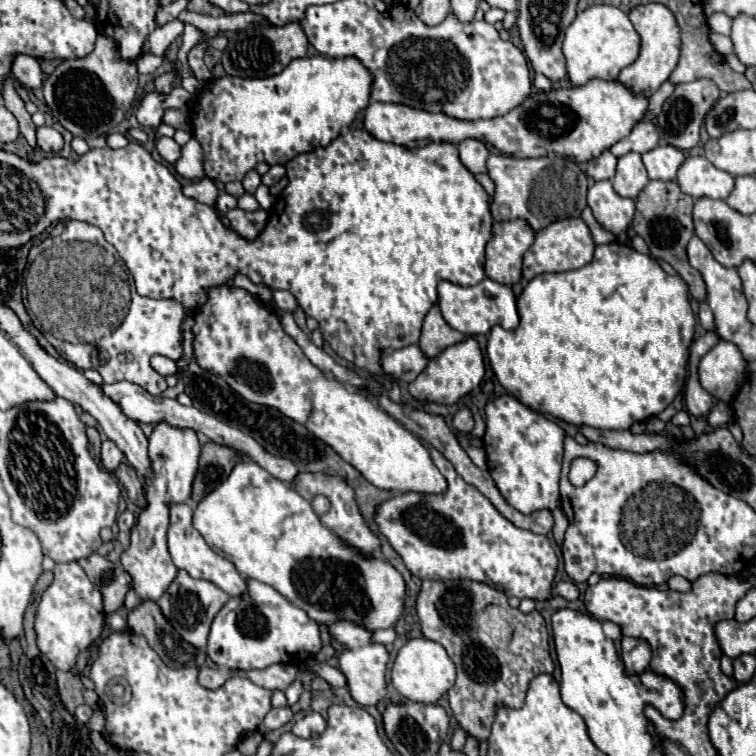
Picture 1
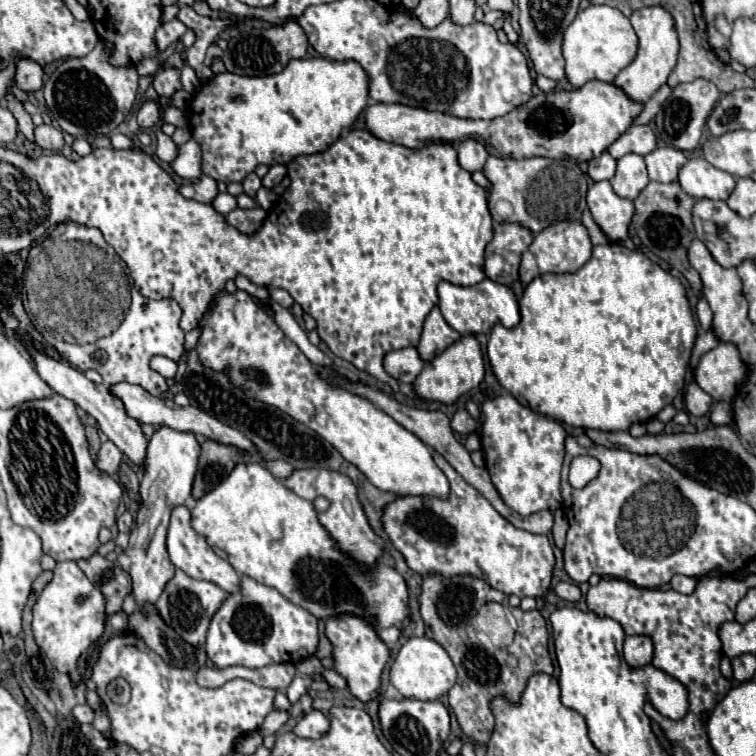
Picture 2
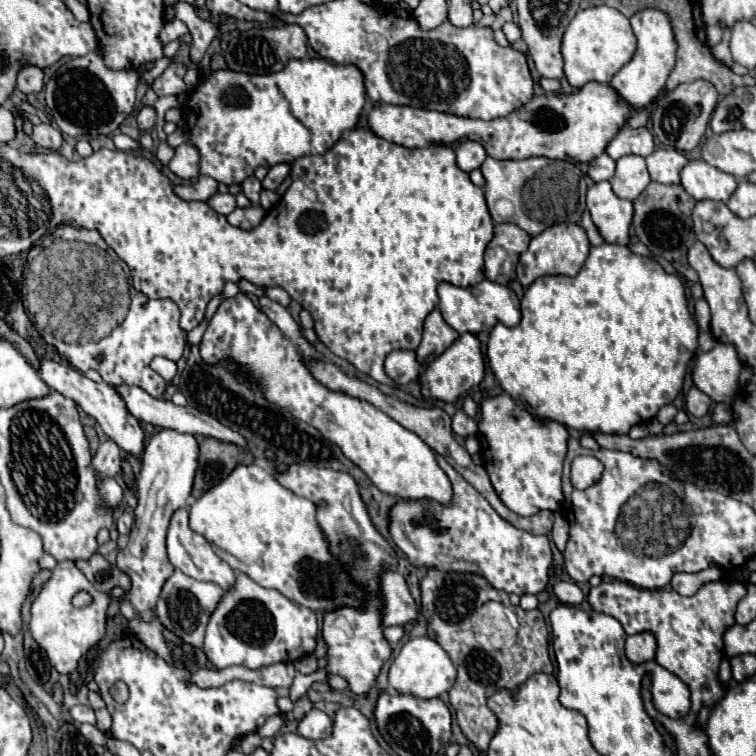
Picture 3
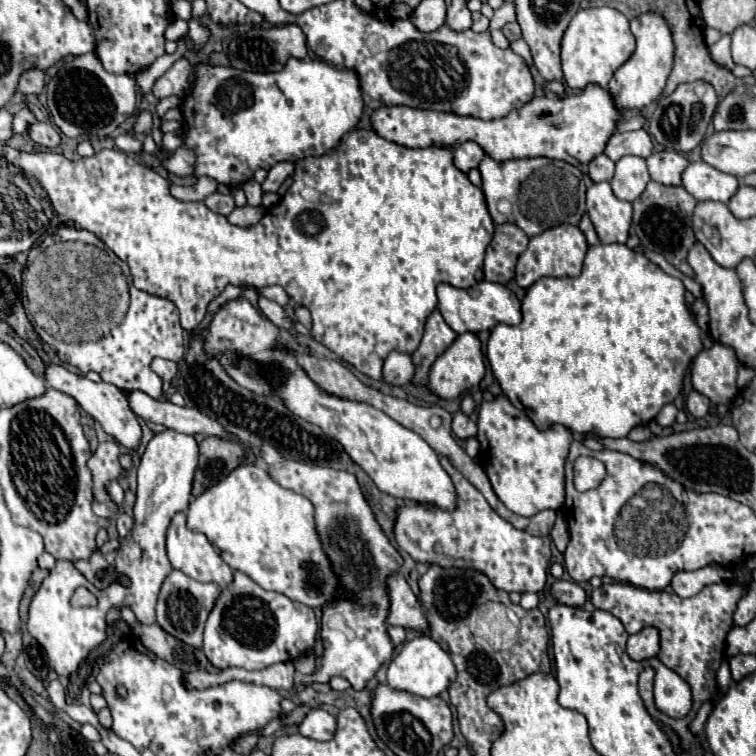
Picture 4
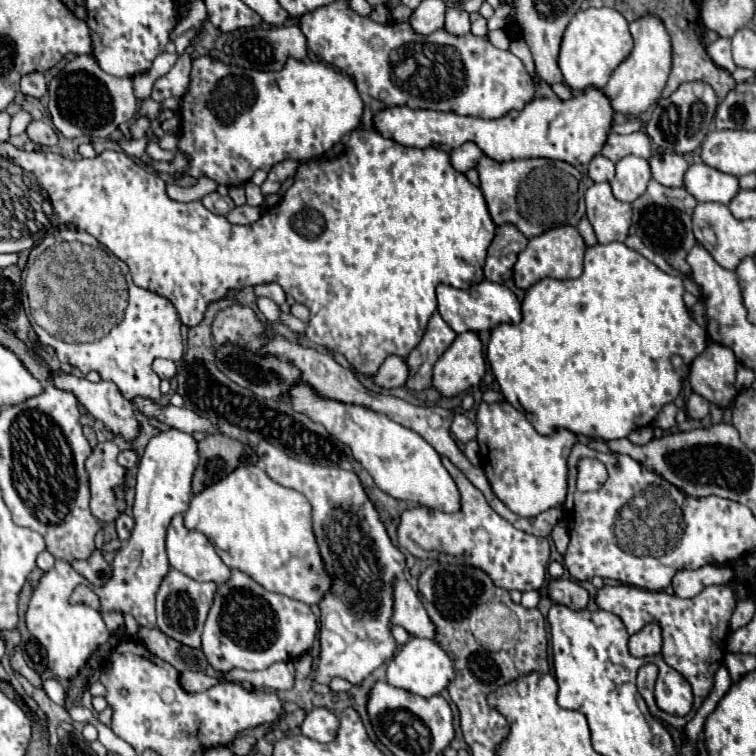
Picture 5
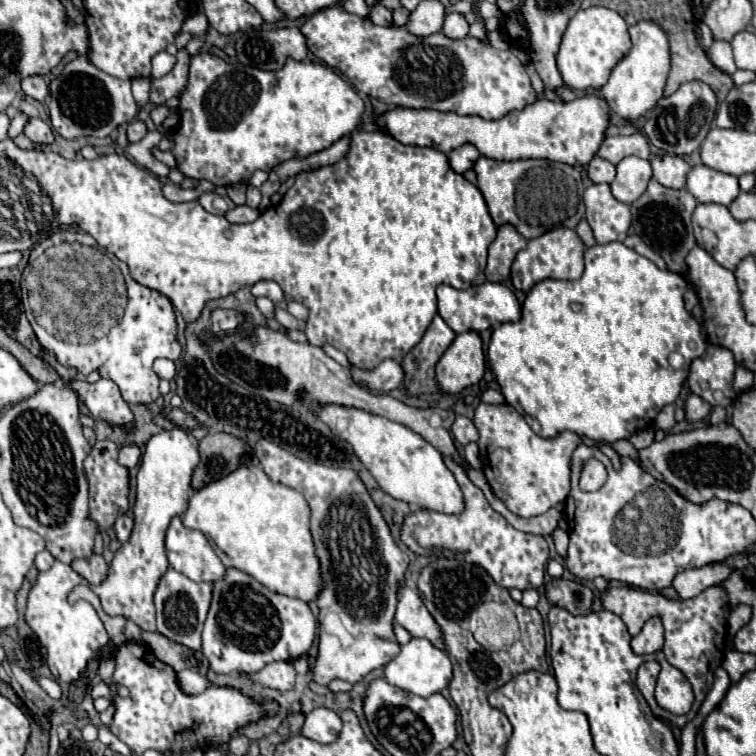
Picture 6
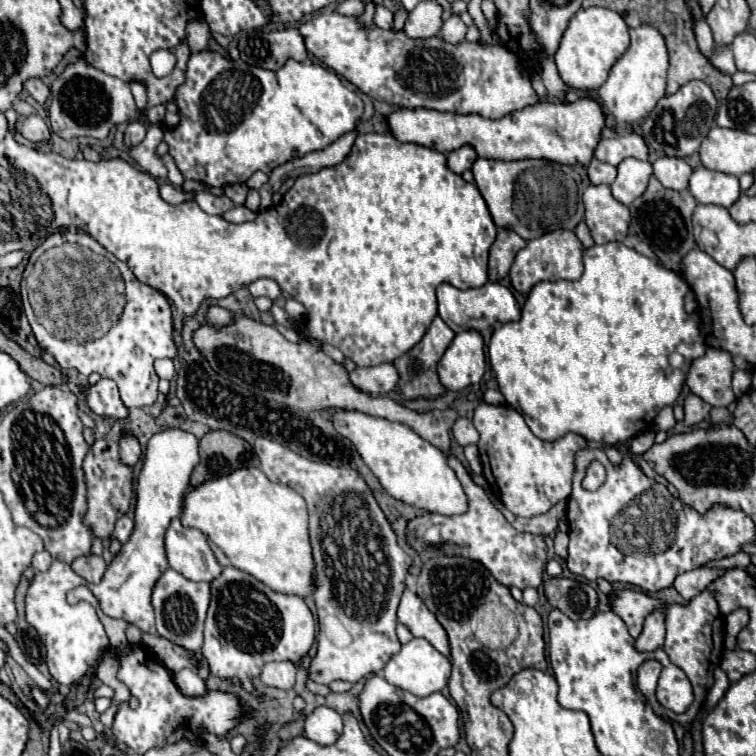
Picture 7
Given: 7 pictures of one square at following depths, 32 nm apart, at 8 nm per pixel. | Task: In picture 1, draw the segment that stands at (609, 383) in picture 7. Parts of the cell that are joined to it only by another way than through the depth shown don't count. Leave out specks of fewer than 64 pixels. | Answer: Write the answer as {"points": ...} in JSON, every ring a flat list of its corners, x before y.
{"points":[[620,242,596,246,594,260,590,264,586,264,584,268,578,268,572,272,562,272,562,274,540,274,540,276,532,278,526,284,526,288,522,290,516,306,518,306,518,314,520,314,520,326,516,330,504,330,500,326,492,328,488,346,486,346,486,354,490,358,490,366,492,366,498,382,512,396,516,396,524,406,528,406,532,410,538,410,538,404,540,404,540,412,548,412,554,418,560,418,574,426,586,424,586,426,600,428,600,430,628,430,632,426,632,422,644,422,644,420,660,414,666,406,672,404,672,400,684,386,688,350,690,350,690,344,694,338,694,324,696,324,690,300,688,300,688,286,680,276,664,272,662,266,658,264,658,260,654,260,648,254,630,250,630,246,620,244]]}

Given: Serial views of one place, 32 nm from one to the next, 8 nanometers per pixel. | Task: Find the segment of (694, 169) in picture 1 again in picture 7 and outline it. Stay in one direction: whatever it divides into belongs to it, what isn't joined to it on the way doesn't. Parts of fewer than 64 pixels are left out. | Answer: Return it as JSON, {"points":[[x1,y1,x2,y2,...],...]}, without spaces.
{"points":[[704,166,692,170,688,190,700,204,718,204,724,208,732,206,742,192,736,176,708,170]]}

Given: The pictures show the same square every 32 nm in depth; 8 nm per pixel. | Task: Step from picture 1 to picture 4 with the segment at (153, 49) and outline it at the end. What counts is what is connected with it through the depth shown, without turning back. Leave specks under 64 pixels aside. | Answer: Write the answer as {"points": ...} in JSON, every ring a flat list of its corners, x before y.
{"points":[[174,20,172,24,168,24,168,32,164,32,166,40,178,40,182,36,188,34,188,22,184,20]]}

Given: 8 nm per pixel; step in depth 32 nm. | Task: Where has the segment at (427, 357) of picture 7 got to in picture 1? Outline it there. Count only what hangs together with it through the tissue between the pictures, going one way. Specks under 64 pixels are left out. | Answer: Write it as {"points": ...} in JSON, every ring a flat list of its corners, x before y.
{"points":[[434,304,430,308,430,312,424,318,422,324,422,336,420,336,420,348,428,358,434,358,436,354,440,354,444,348,466,340,468,336,464,336,462,332,450,328,446,324,446,320,440,314,438,304]]}

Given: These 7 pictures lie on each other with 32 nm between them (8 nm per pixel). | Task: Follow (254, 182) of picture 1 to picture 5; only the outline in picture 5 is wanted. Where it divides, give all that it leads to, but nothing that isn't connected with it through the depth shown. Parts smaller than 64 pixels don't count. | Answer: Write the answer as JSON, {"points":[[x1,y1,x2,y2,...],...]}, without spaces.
{"points":[[246,182,244,184,244,190,246,190,246,198,248,198,248,204,250,206,260,206,264,202,264,196,260,192,260,186,256,186,254,182]]}

